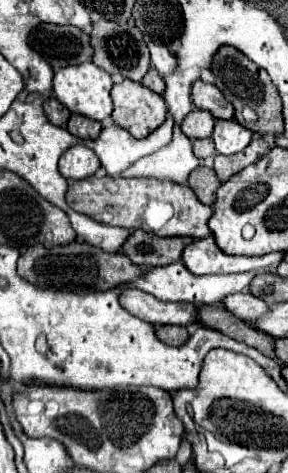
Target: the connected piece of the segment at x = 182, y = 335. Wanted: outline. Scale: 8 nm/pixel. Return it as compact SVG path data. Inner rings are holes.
M156 326L158 340L170 346L180 346L188 340L188 332L184 326Z

